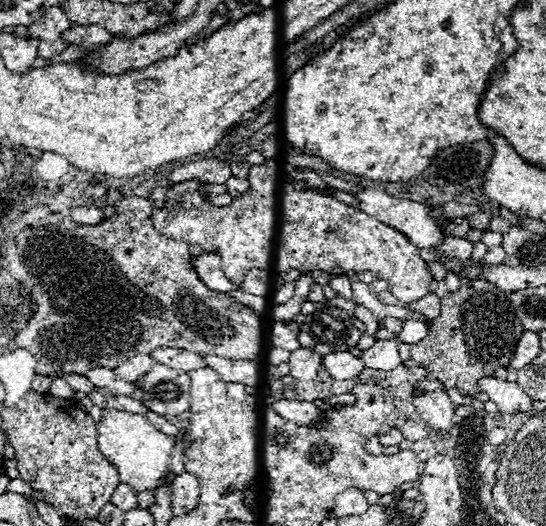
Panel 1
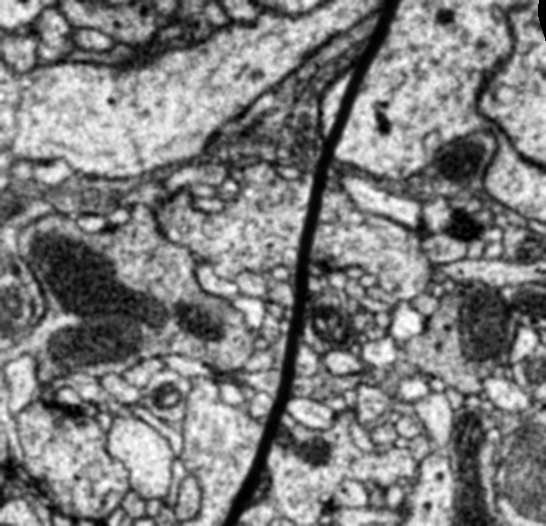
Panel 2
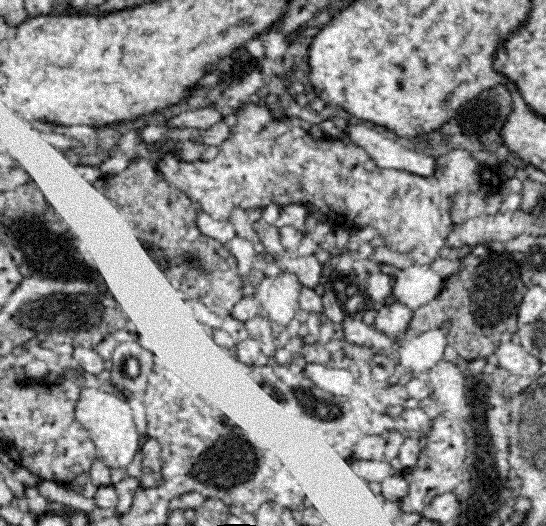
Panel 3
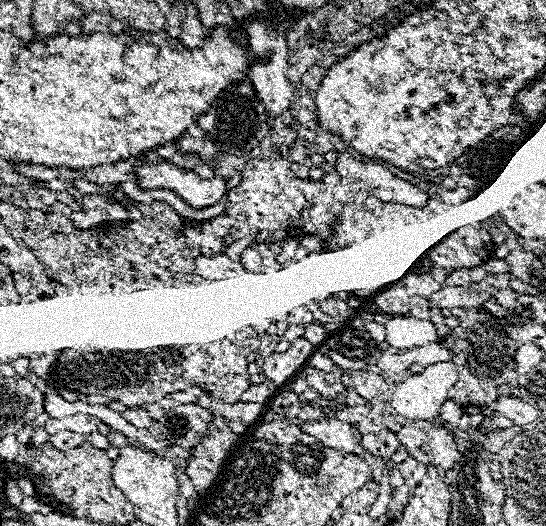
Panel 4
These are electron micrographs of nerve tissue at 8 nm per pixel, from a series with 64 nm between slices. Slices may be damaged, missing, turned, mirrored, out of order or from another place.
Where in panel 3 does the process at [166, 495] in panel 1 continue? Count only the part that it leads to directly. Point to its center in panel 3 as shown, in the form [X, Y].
[126, 490]

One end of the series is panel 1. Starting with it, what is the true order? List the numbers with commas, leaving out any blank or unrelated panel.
1, 2, 3, 4

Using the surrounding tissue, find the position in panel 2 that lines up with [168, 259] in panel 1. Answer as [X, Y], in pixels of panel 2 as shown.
[166, 263]

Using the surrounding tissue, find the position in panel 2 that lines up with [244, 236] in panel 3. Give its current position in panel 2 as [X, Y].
[252, 292]

